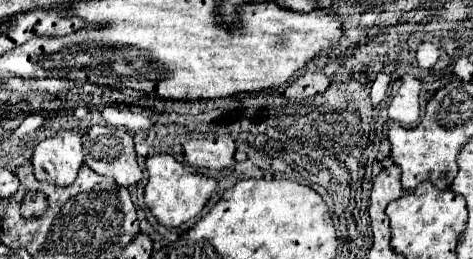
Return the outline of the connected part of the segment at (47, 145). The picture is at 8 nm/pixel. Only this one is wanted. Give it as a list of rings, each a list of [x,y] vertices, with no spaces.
[[[60,131],[56,137],[44,139],[32,155],[36,179],[62,187],[74,183],[82,165],[82,141],[76,131]]]

